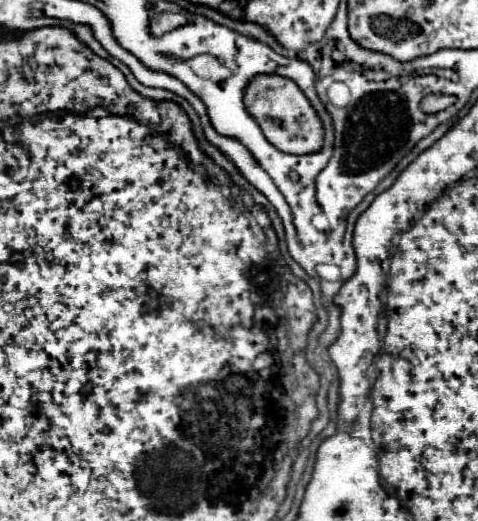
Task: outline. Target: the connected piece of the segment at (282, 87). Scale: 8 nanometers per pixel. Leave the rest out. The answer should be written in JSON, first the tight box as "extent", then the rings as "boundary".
{"extent":[245,75,323,155],"boundary":[[[257,75],[245,91],[245,107],[257,119],[269,143],[273,143],[283,153],[307,155],[317,153],[323,147],[323,123],[305,93],[291,81],[279,75]]]}

